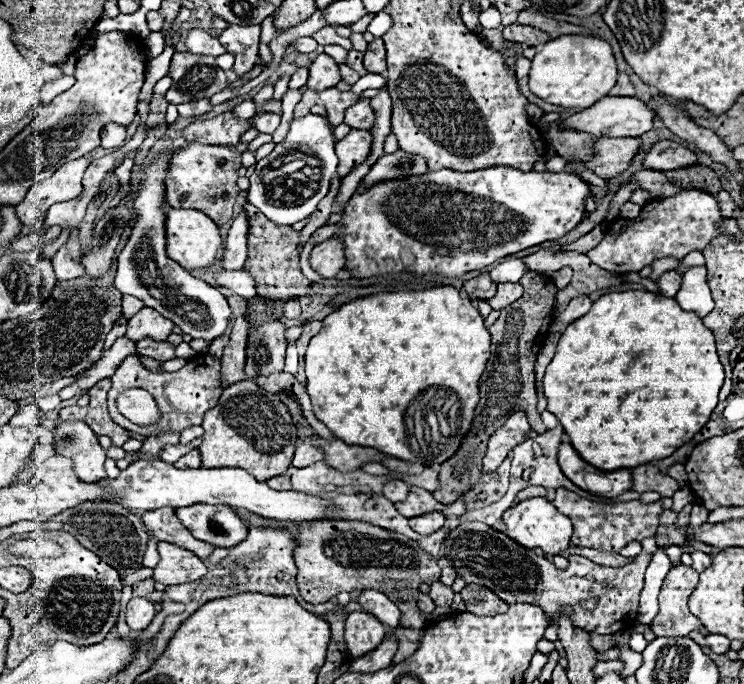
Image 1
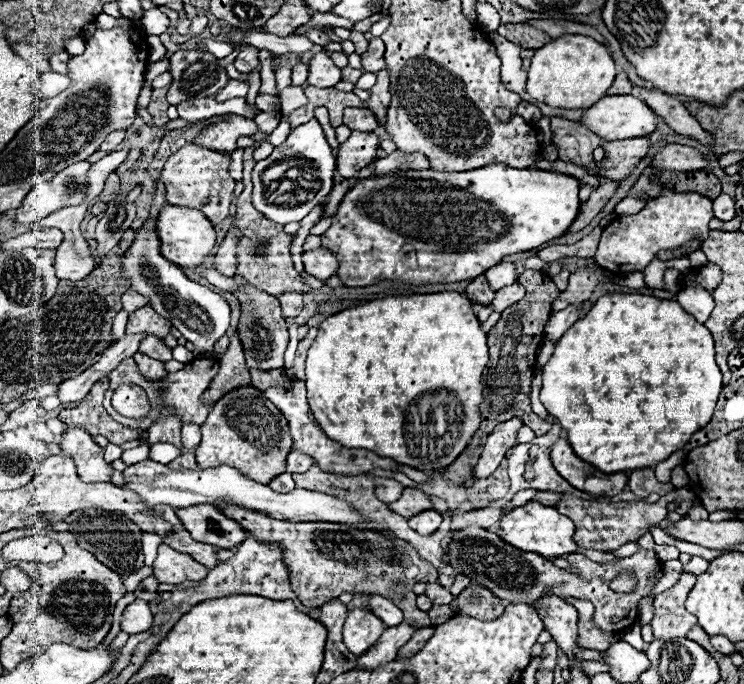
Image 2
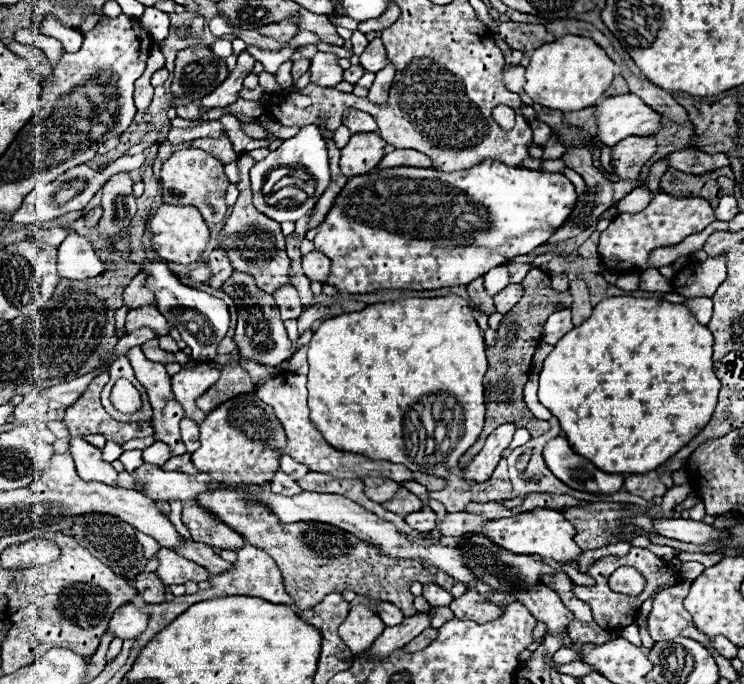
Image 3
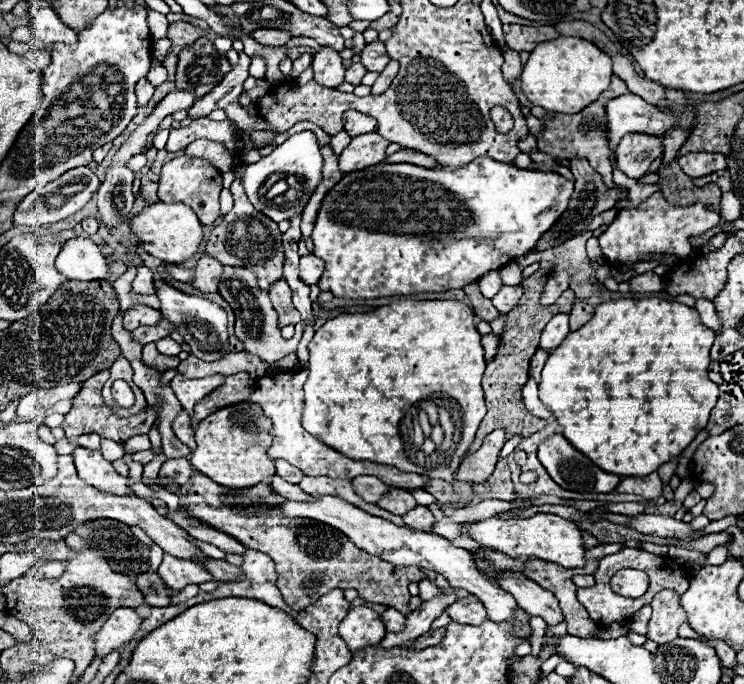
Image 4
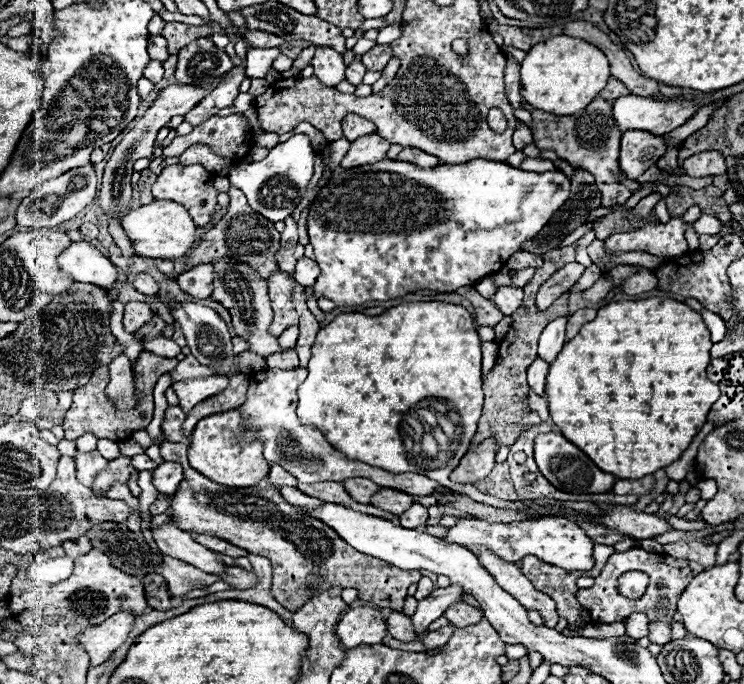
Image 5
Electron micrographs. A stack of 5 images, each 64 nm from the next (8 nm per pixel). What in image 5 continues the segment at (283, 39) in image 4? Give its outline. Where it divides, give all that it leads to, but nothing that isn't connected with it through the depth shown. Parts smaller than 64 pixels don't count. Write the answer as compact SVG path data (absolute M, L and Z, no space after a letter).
M244 32L244 40L250 48L278 48L284 40L280 36L270 36L268 32Z

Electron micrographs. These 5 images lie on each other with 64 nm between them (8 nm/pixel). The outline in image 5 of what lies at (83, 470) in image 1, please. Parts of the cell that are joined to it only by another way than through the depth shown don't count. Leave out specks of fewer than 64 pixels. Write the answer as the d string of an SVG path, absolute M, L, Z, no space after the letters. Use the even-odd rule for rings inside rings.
M98 450L94 452L86 452L86 454L76 454L76 468L78 468L78 480L86 486L92 486L94 476L108 464L106 458L102 458L98 454ZM114 486L114 488L110 488L108 492L106 492L106 496L108 498L116 498L116 500L124 500L130 508L134 508L136 510L136 506L138 506L138 500L130 494L130 490L126 488L126 486Z

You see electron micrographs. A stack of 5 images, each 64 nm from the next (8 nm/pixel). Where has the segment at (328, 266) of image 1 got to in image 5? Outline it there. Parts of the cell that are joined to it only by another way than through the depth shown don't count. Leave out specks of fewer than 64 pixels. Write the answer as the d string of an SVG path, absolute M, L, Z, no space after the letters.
M304 256L304 258L300 258L300 260L298 260L298 264L296 264L294 280L296 280L298 284L302 284L302 286L314 286L314 282L316 282L318 274L320 274L318 264L316 264L314 260L310 260L310 258L306 258L306 256Z

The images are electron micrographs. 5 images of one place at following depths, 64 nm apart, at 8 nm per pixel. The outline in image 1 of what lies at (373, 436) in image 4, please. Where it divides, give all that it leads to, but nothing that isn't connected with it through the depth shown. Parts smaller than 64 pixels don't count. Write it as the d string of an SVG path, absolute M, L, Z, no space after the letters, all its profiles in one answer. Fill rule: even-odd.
M442 286L442 288L428 288L428 290L418 290L418 292L384 292L384 294L374 294L374 296L352 300L322 320L322 330L310 340L308 352L306 352L306 376L308 376L306 390L312 400L316 418L324 422L326 428L336 438L346 442L348 446L370 446L398 460L424 462L424 466L438 466L446 462L450 456L454 456L454 452L462 444L462 438L466 436L466 432L470 432L474 424L474 410L480 400L478 380L486 368L488 358L490 358L490 332L484 328L484 318L480 316L480 312L472 306L472 302L466 296L460 294L460 290L452 286ZM436 410L442 410L446 414L446 420L450 426L448 436L444 436L438 428Z

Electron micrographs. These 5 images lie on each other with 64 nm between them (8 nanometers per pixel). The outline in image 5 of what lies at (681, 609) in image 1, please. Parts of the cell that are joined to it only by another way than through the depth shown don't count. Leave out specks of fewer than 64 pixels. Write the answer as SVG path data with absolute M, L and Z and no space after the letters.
M670 618L670 620L666 620L666 622L654 622L654 624L650 624L650 634L648 634L648 638L650 638L650 642L652 644L660 644L660 646L664 646L664 644L668 644L672 638L670 638L670 624L674 622L676 618Z

